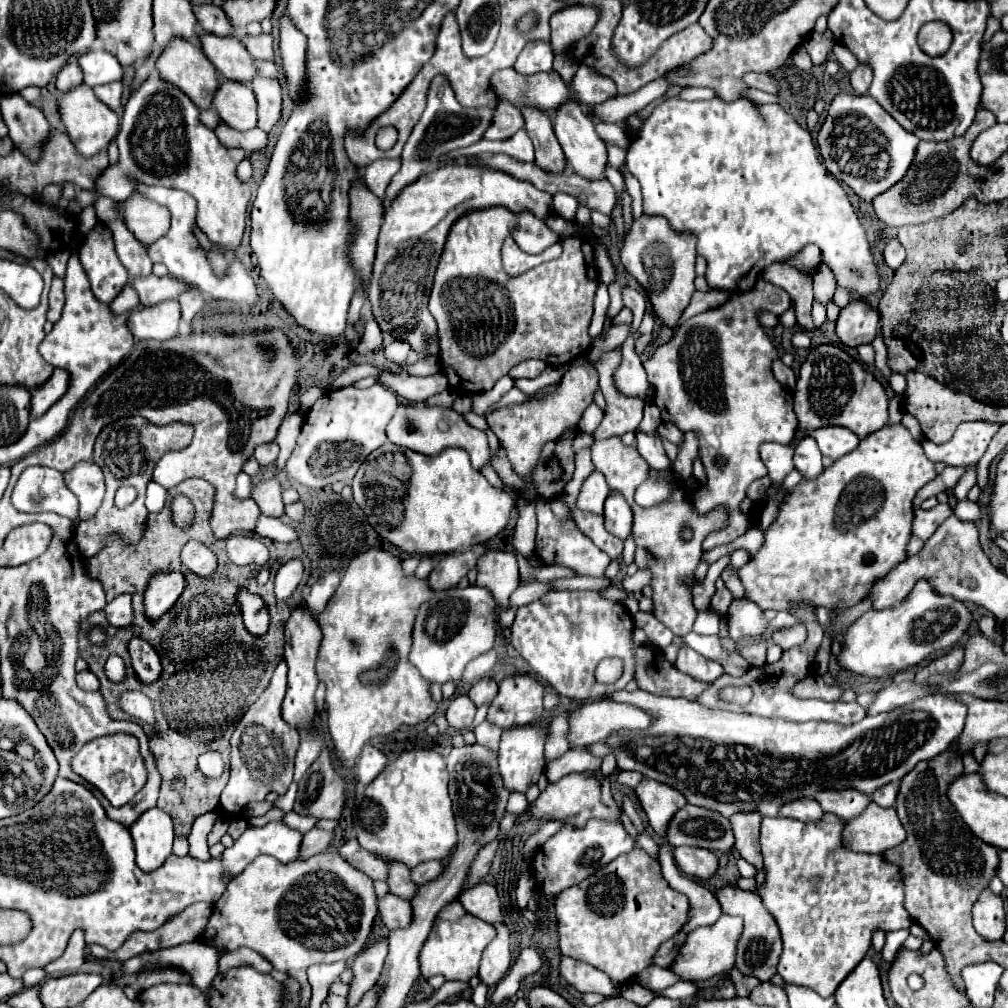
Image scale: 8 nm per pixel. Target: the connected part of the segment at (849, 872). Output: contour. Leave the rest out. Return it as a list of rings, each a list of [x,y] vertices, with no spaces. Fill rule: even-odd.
[[[824,814],[824,818],[818,824],[804,824],[800,820],[792,820],[792,818],[762,818],[762,828],[760,828],[760,844],[762,844],[762,856],[764,856],[764,884],[758,888],[760,898],[764,908],[768,908],[768,912],[774,916],[780,932],[782,932],[782,942],[784,942],[784,952],[778,964],[778,974],[782,976],[782,980],[786,984],[794,984],[794,986],[804,986],[814,990],[820,996],[832,996],[836,992],[836,988],[842,984],[842,980],[860,964],[860,960],[866,956],[870,944],[872,944],[872,932],[876,928],[882,928],[884,932],[892,932],[892,930],[900,930],[900,928],[910,928],[912,926],[912,918],[908,916],[906,908],[904,908],[904,888],[902,888],[902,878],[900,878],[900,870],[894,864],[884,862],[878,854],[856,854],[856,852],[848,852],[842,848],[840,844],[840,832],[844,828],[844,820],[840,820],[834,814]]]

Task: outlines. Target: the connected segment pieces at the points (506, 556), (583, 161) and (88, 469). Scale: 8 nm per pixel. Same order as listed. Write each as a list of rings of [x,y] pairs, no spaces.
[[[488,550],[478,562],[476,584],[488,588],[492,592],[494,600],[502,608],[508,608],[510,594],[520,584],[520,572],[518,572],[516,556],[510,552]]]
[[[566,102],[556,110],[556,122],[554,122],[554,132],[556,138],[566,154],[566,160],[570,162],[570,166],[574,168],[574,172],[590,182],[594,180],[604,180],[606,174],[606,164],[608,164],[608,150],[604,146],[604,142],[596,136],[594,132],[594,124],[592,120],[586,116],[586,112],[582,110],[582,106]]]
[[[92,460],[80,462],[64,472],[64,482],[68,490],[78,498],[78,518],[90,520],[98,512],[106,492],[104,474],[100,468]]]

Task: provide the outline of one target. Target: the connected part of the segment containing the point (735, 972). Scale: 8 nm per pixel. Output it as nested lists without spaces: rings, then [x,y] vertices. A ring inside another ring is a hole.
[[[732,968],[732,970],[730,970],[730,976],[732,976],[734,984],[736,984],[738,996],[748,996],[748,992],[756,986],[755,982],[757,978],[754,976],[744,976],[738,968]]]

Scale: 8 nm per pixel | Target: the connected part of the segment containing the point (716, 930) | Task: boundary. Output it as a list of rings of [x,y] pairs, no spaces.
[[[722,914],[712,926],[696,928],[694,932],[688,934],[684,946],[678,950],[678,956],[672,962],[672,970],[680,974],[682,980],[690,982],[728,972],[736,962],[736,940],[740,938],[740,930],[742,930],[742,920],[738,916],[728,916],[728,914]]]

